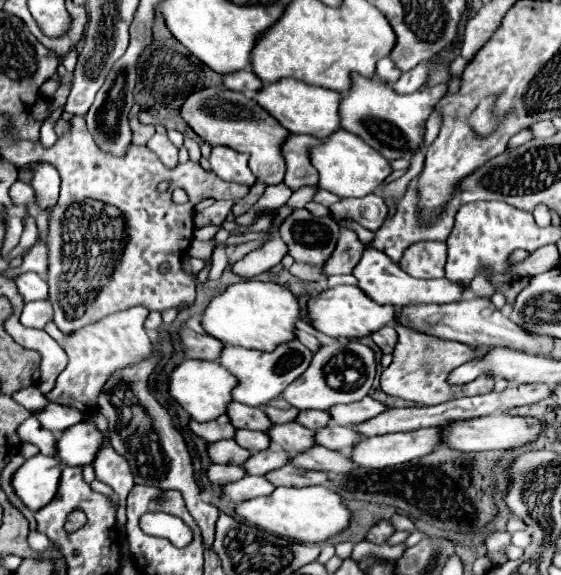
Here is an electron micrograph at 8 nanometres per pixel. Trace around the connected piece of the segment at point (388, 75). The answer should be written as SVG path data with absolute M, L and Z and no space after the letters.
M384 57L384 59L380 59L380 61L376 63L376 75L382 77L382 81L394 83L402 73L396 69L396 65L394 65L388 57Z

